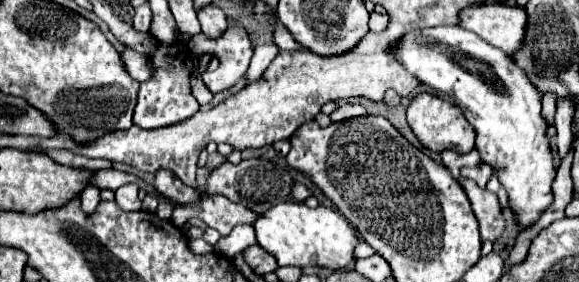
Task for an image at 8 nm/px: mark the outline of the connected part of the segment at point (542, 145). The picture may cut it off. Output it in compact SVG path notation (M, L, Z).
M458 25L414 29L390 43L388 53L418 81L448 95L466 111L466 119L476 131L480 157L498 171L498 179L508 193L510 207L522 229L536 223L540 213L552 203L550 185L556 171L546 137L548 125L540 115L542 95L528 81L526 73L508 53L488 45L472 31Z

